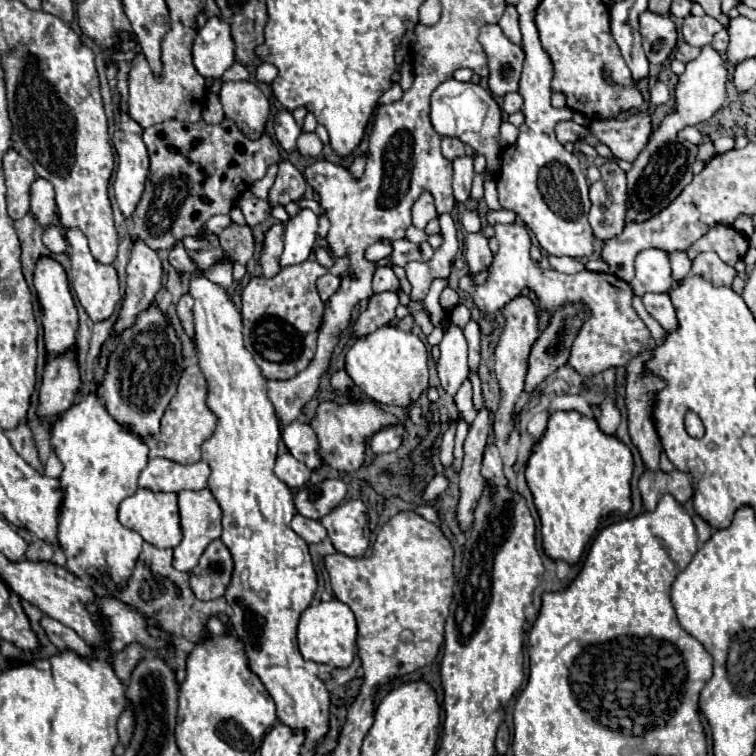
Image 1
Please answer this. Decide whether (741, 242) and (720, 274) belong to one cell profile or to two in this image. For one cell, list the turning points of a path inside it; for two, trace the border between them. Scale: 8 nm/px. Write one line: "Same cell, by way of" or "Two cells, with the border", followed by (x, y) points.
Two cells, with the border (691, 261), (694, 261), (696, 256), (699, 256), (702, 252), (712, 251), (716, 252), (722, 259), (722, 262), (734, 267)

